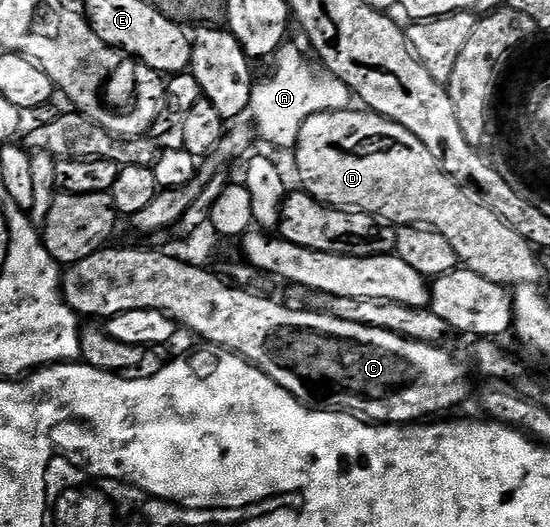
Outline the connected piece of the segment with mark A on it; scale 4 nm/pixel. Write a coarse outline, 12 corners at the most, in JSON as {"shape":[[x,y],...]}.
{"shape":[[296,48],[252,89],[261,142],[293,149],[316,113],[351,110],[350,87]]}

